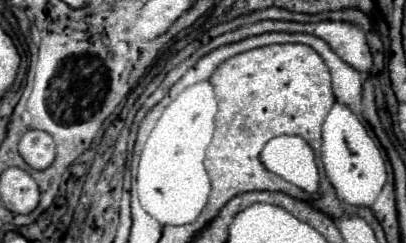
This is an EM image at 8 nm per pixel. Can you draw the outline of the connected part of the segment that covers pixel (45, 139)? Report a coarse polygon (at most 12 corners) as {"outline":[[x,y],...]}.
{"outline":[[27,130],[19,154],[31,168],[45,170],[55,160],[47,132]]}

